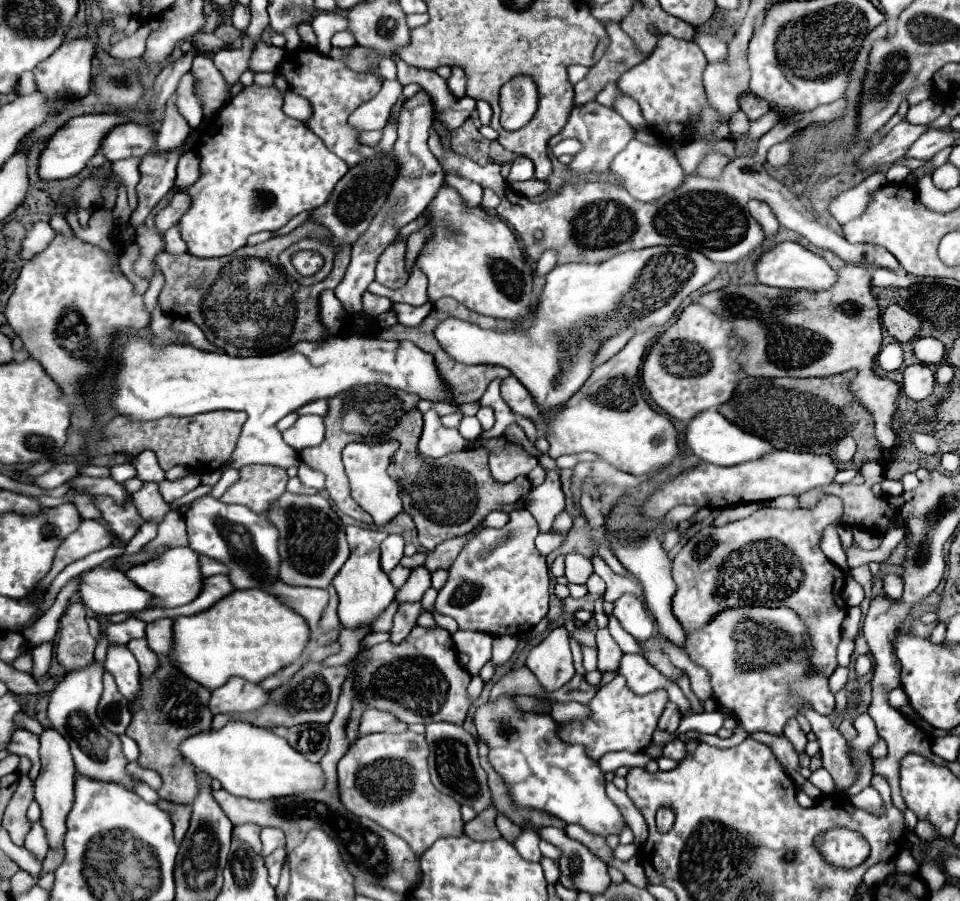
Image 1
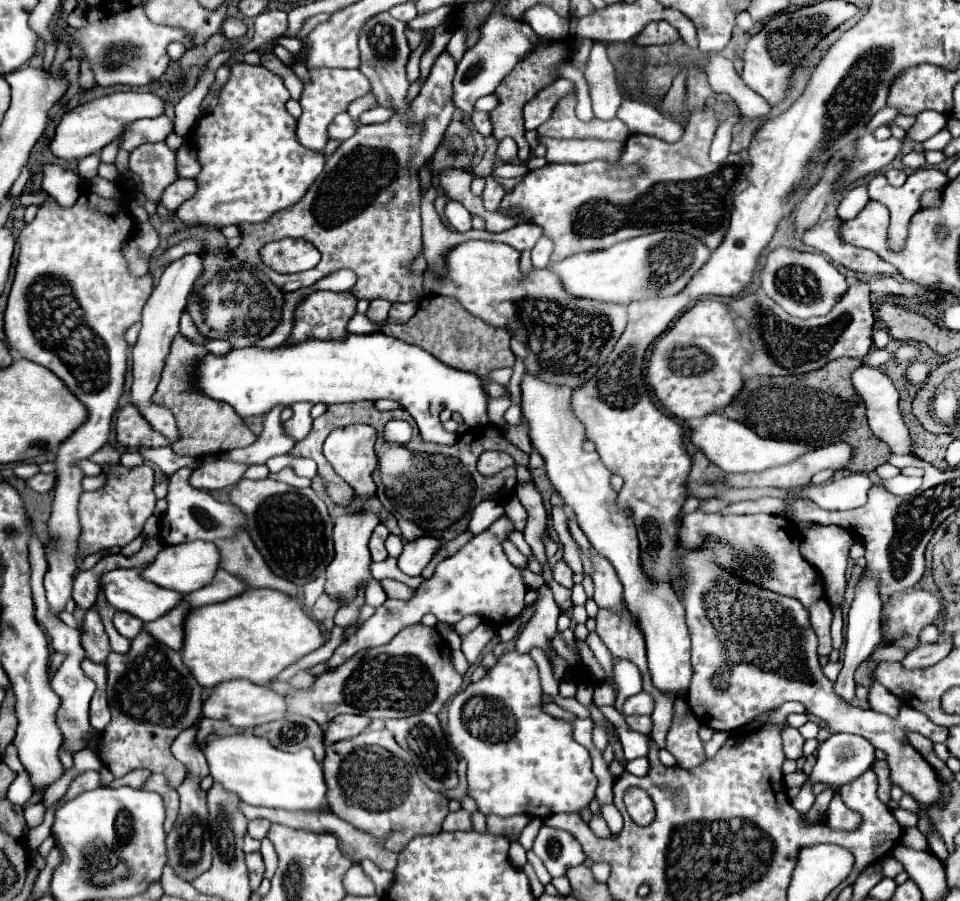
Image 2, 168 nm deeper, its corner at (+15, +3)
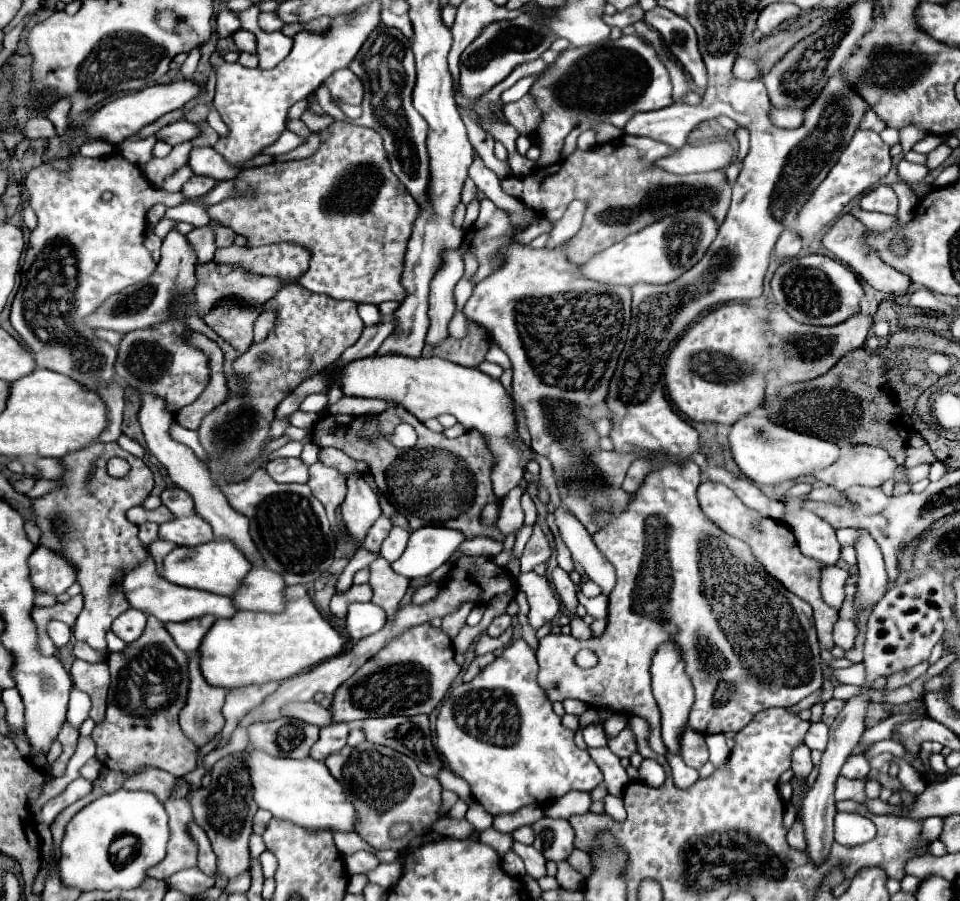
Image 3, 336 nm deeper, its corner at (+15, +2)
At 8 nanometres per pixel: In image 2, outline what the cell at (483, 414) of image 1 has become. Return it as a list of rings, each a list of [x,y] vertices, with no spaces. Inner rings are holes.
[[[347,334],[343,340],[305,340],[297,344],[277,346],[277,348],[243,348],[231,350],[223,356],[207,354],[195,362],[195,390],[201,396],[227,402],[235,408],[241,420],[263,416],[265,412],[273,410],[275,406],[293,406],[297,402],[311,402],[311,404],[337,404],[337,402],[359,402],[359,400],[389,399],[399,402],[417,422],[419,434],[423,442],[442,445],[452,445],[458,440],[454,433],[446,432],[440,421],[443,408],[451,408],[453,412],[463,414],[467,426],[487,424],[487,400],[481,386],[481,380],[475,378],[471,372],[453,370],[433,358],[429,352],[421,350],[419,346],[407,344],[403,340],[381,334]]]

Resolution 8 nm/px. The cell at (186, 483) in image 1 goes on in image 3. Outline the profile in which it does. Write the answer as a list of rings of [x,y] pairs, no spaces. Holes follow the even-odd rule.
[[[93,443],[77,453],[69,453],[61,459],[61,467],[61,485],[33,499],[33,521],[41,529],[39,545],[61,553],[77,569],[77,583],[83,589],[85,605],[73,627],[75,639],[105,653],[105,633],[121,613],[131,609],[121,581],[125,573],[139,567],[149,555],[137,537],[139,527],[125,517],[125,511],[145,501],[153,489],[153,475],[139,457],[123,451],[117,443]],[[111,457],[129,461],[131,471],[127,477],[115,479],[107,475],[105,465]]]

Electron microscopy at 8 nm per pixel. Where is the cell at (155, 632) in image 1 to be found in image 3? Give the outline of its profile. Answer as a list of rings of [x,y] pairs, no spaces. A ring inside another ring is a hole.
[[[201,617],[197,621],[183,621],[183,623],[173,623],[173,625],[165,625],[171,633],[171,637],[177,641],[177,647],[183,649],[185,653],[195,653],[203,641],[203,637],[207,635],[207,631],[211,629],[213,621],[217,621],[215,617]]]

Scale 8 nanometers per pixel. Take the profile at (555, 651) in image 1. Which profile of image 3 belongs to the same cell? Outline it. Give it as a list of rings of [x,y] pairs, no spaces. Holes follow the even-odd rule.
[[[521,573],[517,577],[519,589],[527,595],[527,601],[531,605],[529,611],[529,623],[533,629],[539,629],[543,623],[551,621],[559,611],[559,601],[549,587],[549,581],[537,573]]]

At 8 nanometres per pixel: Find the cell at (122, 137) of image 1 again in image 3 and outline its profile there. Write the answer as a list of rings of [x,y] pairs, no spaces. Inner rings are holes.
[[[181,119],[181,121],[175,121],[163,129],[157,131],[157,139],[163,139],[167,141],[169,145],[177,145],[177,143],[183,143],[183,141],[191,141],[195,137],[201,135],[201,127],[197,123],[191,123],[187,119]]]

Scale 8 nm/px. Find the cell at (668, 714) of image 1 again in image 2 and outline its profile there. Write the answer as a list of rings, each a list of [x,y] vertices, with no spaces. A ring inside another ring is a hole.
[[[629,716],[629,718],[627,718],[627,724],[629,724],[633,730],[641,732],[641,734],[649,734],[649,732],[653,730],[653,720],[651,720],[651,716]]]

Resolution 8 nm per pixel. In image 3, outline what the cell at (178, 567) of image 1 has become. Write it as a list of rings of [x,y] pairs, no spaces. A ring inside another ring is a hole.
[[[211,541],[197,547],[177,547],[165,557],[163,577],[171,583],[203,589],[219,595],[233,595],[241,585],[245,575],[253,569],[251,561],[231,543],[231,541]]]

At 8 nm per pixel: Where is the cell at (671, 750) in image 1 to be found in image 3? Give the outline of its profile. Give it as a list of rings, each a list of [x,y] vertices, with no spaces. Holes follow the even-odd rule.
[[[687,729],[685,737],[681,737],[681,757],[689,767],[701,769],[709,759],[705,737],[693,729]]]

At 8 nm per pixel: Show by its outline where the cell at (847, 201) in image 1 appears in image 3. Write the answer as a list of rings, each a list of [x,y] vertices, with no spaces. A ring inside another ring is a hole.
[[[857,207],[851,209],[853,215],[857,215],[863,225],[869,229],[869,231],[877,231],[877,233],[883,233],[883,231],[889,231],[895,227],[897,223],[897,215],[885,215],[885,213],[865,213]]]

